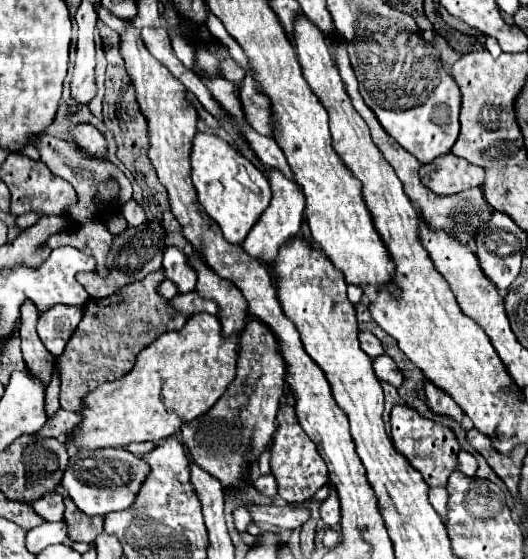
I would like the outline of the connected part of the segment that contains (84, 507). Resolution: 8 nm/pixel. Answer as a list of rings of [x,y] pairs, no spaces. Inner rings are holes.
[[[122,447],[108,449],[76,449],[70,455],[68,471],[60,485],[68,491],[72,501],[86,515],[106,515],[110,511],[122,511],[132,505],[142,481],[148,475],[148,465]]]

